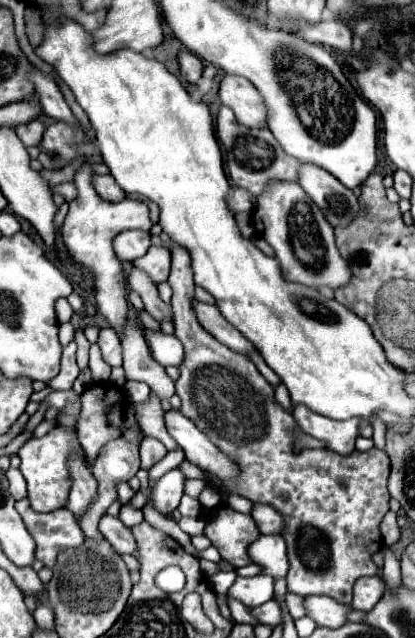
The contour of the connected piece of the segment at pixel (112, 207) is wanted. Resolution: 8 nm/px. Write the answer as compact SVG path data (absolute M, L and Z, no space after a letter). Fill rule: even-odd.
M84 162L80 166L80 170L76 172L74 184L78 188L78 198L70 202L70 210L62 224L62 240L68 248L70 258L76 264L94 272L98 312L110 322L110 326L114 328L118 338L122 338L122 324L126 324L126 312L128 312L126 298L124 298L126 282L124 282L122 262L116 258L114 248L112 248L112 240L116 234L120 234L124 230L134 230L134 228L150 230L152 222L148 218L148 206L144 202L132 200L132 198L124 198L114 204L102 200L92 186L92 168L88 166L88 162Z

